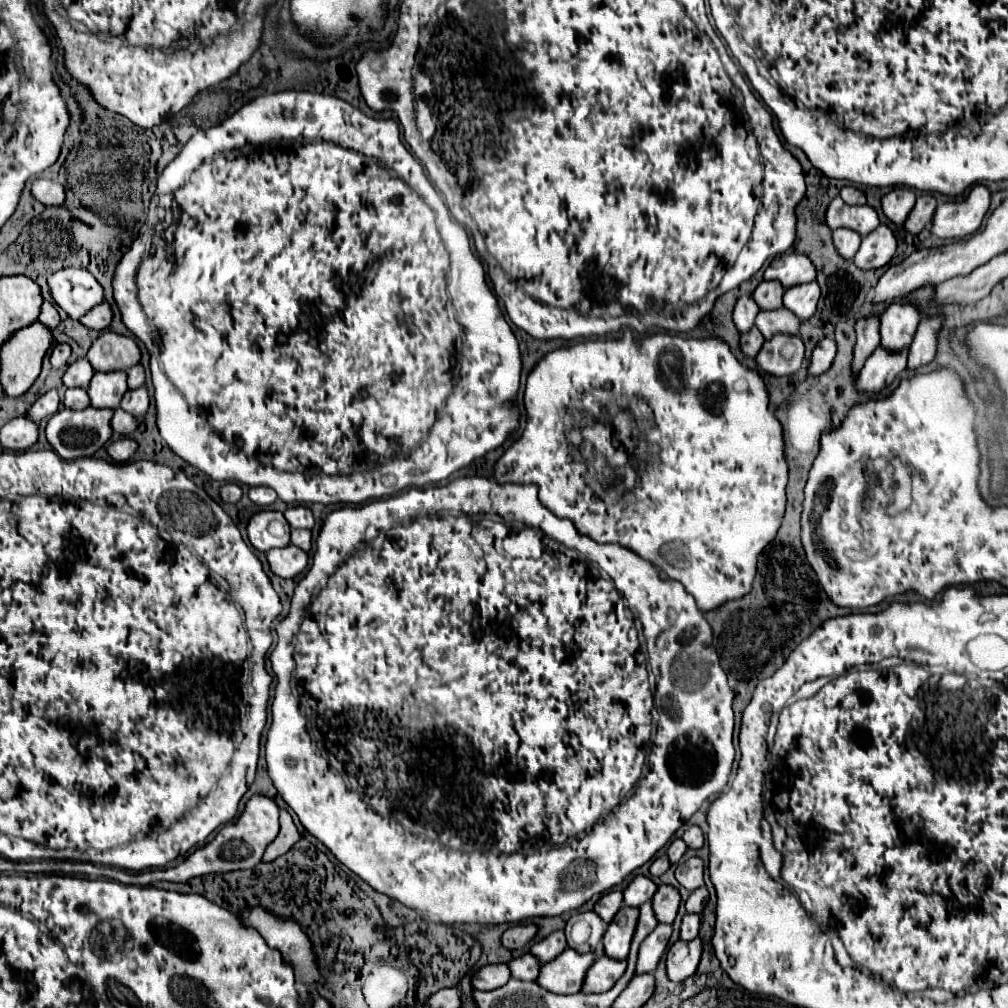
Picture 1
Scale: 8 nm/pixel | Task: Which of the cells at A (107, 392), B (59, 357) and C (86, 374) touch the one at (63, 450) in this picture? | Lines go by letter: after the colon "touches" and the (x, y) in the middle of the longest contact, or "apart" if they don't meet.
A: touches (102, 407)
B: apart
C: apart

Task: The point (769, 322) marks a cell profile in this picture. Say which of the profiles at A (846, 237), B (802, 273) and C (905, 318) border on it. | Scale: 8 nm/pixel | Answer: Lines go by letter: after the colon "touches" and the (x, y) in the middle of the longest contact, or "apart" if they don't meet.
A: apart
B: apart
C: apart

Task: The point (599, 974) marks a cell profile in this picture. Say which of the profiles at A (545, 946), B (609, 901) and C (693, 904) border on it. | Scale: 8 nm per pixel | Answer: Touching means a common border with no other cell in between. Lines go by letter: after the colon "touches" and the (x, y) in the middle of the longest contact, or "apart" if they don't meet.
A: apart
B: apart
C: apart

